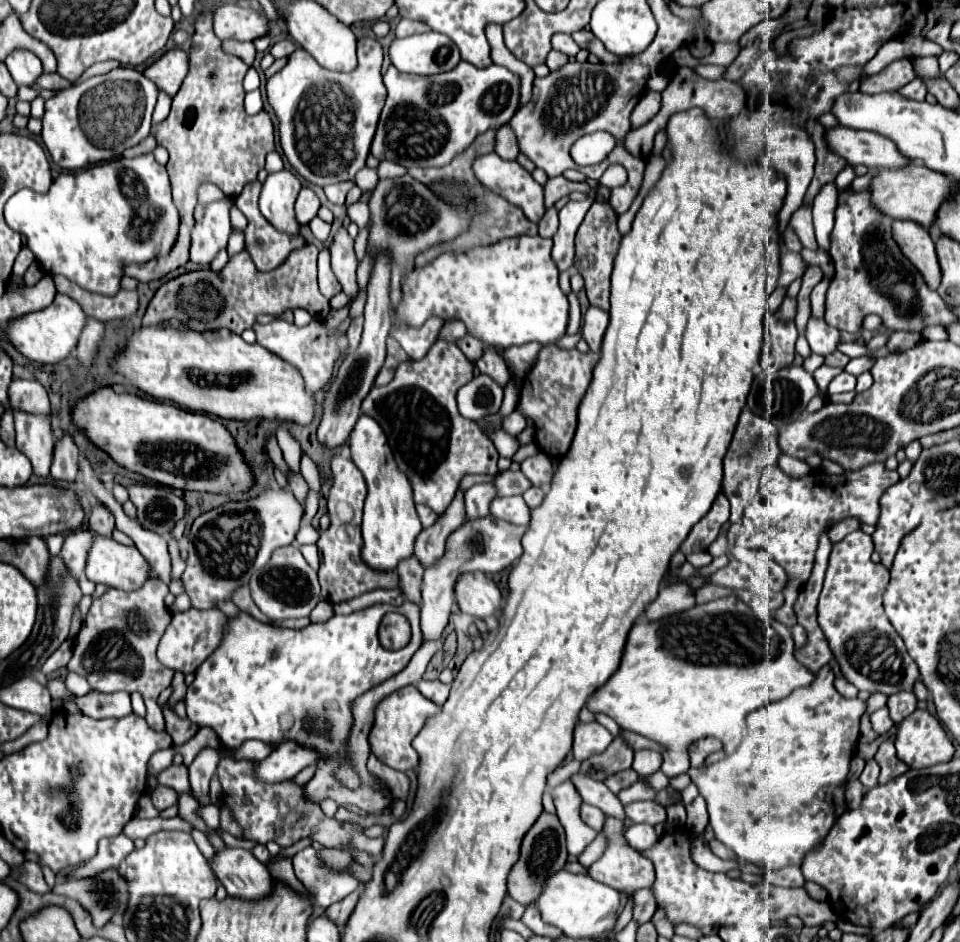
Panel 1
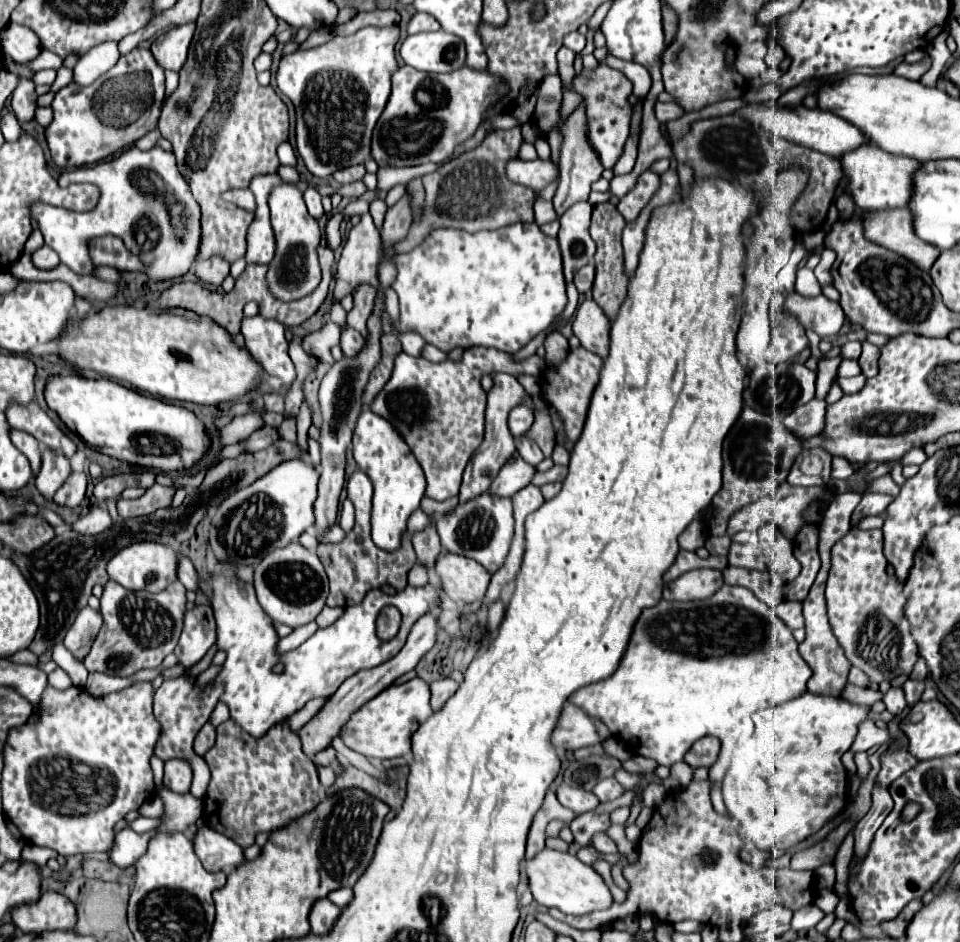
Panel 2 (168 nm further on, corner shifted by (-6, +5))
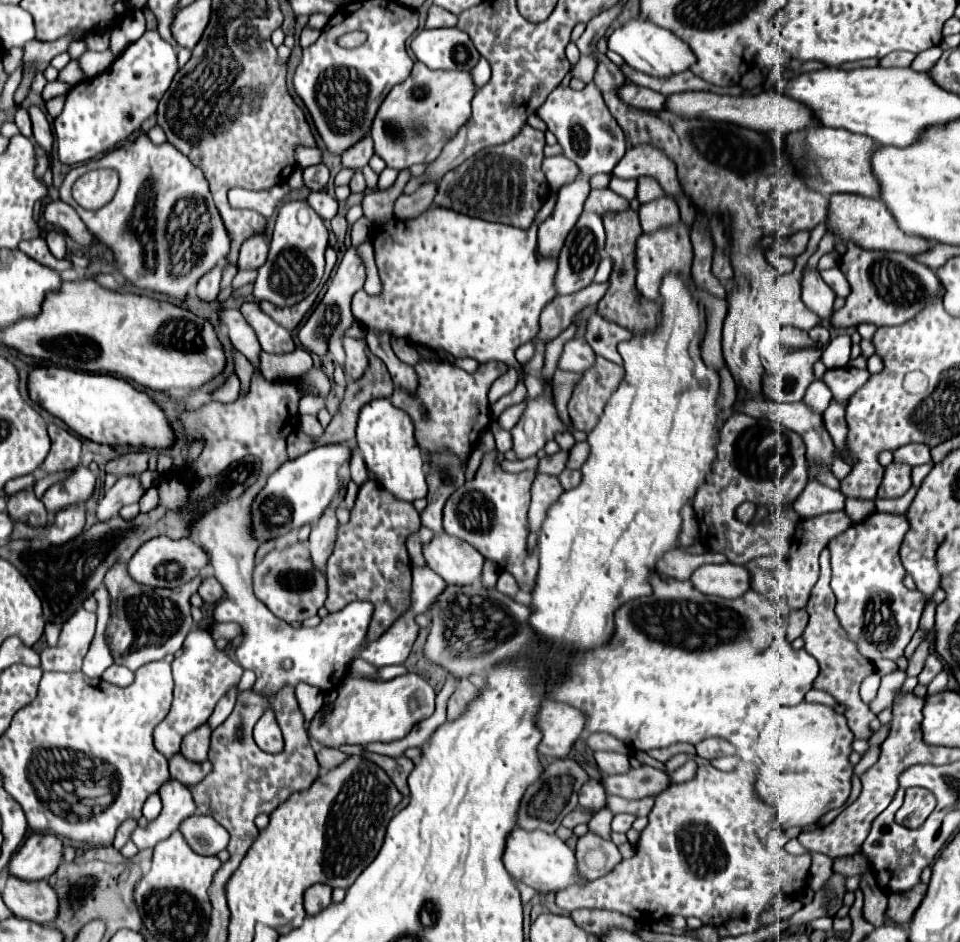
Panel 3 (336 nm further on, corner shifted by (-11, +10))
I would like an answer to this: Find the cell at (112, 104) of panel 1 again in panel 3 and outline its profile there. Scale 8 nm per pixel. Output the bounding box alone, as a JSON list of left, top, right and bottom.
[53,29,177,165]

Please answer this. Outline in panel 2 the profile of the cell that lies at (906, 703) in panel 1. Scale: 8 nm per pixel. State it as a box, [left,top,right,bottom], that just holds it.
[904,678,926,706]

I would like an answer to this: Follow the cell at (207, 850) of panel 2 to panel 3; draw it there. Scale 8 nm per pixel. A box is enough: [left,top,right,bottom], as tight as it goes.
[179,815,229,855]

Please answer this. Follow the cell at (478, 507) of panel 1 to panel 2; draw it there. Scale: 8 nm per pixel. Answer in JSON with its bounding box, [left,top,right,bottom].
[488,456,536,498]

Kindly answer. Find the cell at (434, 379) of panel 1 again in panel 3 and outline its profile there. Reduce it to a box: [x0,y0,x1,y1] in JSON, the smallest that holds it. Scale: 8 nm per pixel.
[391,361,507,459]

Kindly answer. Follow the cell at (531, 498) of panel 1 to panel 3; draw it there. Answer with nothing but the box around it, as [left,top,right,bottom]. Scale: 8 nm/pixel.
[559,469,581,489]

